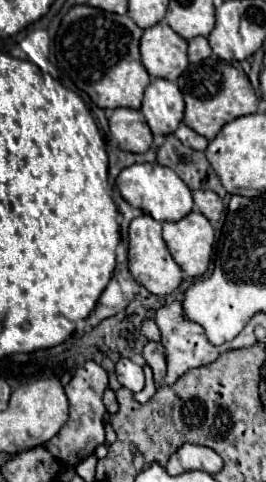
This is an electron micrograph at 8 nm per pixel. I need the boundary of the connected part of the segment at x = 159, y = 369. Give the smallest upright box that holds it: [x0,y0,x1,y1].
[142,341,166,385]

